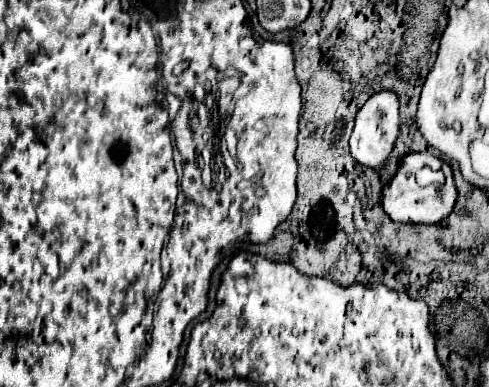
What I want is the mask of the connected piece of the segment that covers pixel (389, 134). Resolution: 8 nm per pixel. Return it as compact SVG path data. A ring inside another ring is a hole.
M394 91L374 93L356 113L356 125L350 137L350 153L352 157L368 167L384 167L388 161L392 147L400 133L400 117L398 117L398 95Z

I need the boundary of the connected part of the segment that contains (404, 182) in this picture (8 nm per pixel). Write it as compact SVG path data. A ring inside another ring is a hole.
M406 153L404 157L398 159L398 169L396 169L394 177L382 187L380 201L382 201L382 207L392 221L400 221L400 223L440 223L444 217L448 217L452 213L458 191L456 191L454 181L452 181L450 165L448 163L442 165L444 177L446 177L442 185L432 183L432 185L426 185L426 187L422 187L416 179L416 171L422 169L422 167L436 167L438 169L438 157L428 155L428 153L424 153L424 155Z

